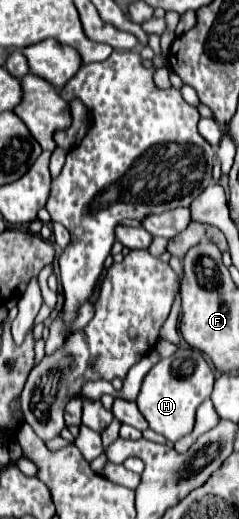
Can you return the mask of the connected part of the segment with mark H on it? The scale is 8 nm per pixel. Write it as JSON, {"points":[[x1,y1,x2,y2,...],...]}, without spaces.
{"points":[[178,348,170,358,160,360,144,376,136,404,154,432,162,434,170,442,178,442,180,438,192,432,196,408,206,398,210,398,212,386,214,386,214,374,202,352,192,348]]}

